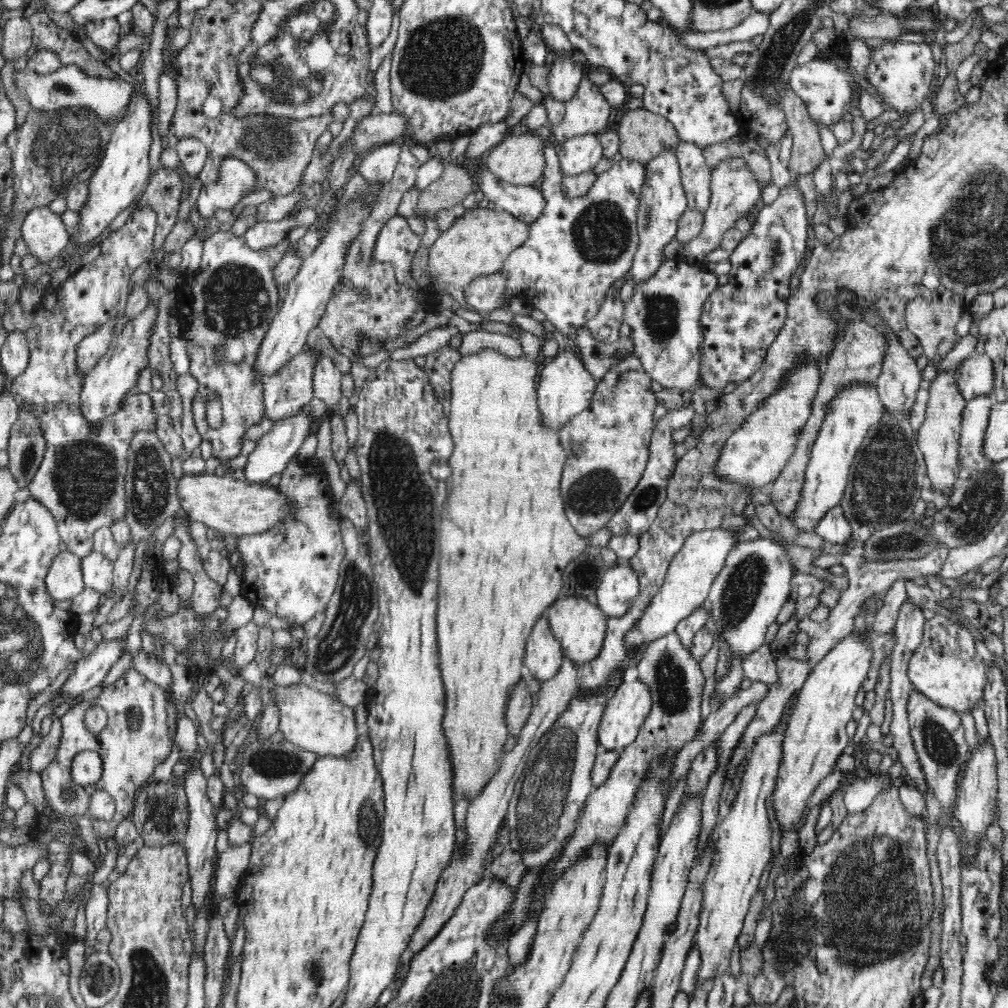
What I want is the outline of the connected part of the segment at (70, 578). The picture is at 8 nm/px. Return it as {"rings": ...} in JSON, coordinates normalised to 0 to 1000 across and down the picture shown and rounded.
{"rings":[[[67,546],[59,547],[47,567],[45,579],[54,595],[71,595],[80,589],[85,583],[80,554]]]}

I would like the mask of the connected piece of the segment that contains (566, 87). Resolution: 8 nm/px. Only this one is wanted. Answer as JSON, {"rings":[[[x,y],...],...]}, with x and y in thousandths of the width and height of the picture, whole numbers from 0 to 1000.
{"rings":[[[567,53],[555,54],[545,66],[543,73],[545,95],[554,101],[563,101],[569,98],[571,89],[579,75],[577,64],[566,59]]]}

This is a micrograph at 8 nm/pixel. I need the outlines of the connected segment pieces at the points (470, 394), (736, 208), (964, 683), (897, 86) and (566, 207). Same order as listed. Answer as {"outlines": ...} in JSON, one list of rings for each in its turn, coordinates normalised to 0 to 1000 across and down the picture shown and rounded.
{"outlines":[[[[482,344],[471,350],[458,352],[450,362],[447,369],[448,390],[446,412],[443,415],[445,430],[447,431],[450,444],[445,452],[447,471],[441,476],[444,492],[438,512],[436,522],[436,583],[434,598],[434,637],[437,657],[437,667],[440,678],[442,700],[439,713],[439,722],[444,735],[446,755],[448,755],[448,788],[454,792],[463,790],[469,795],[475,786],[478,786],[481,777],[494,764],[497,750],[500,748],[498,741],[505,729],[502,723],[502,697],[505,685],[509,679],[521,670],[520,653],[522,651],[522,637],[528,628],[532,617],[539,611],[540,605],[550,599],[554,590],[560,586],[559,576],[562,563],[569,555],[583,544],[581,533],[575,532],[561,511],[559,494],[557,491],[557,474],[563,447],[556,439],[556,432],[552,426],[544,425],[538,420],[538,410],[534,406],[533,386],[531,385],[532,373],[535,372],[534,362],[531,358],[517,354],[504,354],[494,348]]],[[[731,156],[716,161],[705,171],[705,188],[703,205],[698,210],[694,232],[685,238],[685,241],[678,242],[677,254],[681,255],[683,262],[699,260],[700,254],[715,244],[718,230],[722,226],[728,226],[734,216],[742,216],[742,212],[750,206],[757,187],[740,166],[740,160]]],[[[938,611],[919,615],[916,635],[903,653],[900,670],[906,683],[935,702],[943,702],[954,709],[975,694],[980,663],[968,647],[967,634],[961,625],[945,619]]],[[[921,42],[879,43],[871,48],[865,48],[865,58],[859,65],[859,78],[871,89],[874,100],[879,108],[887,107],[893,113],[902,114],[914,107],[920,97],[921,89],[927,77],[927,57],[925,57],[924,45]]],[[[541,142],[542,166],[534,187],[538,189],[542,202],[538,212],[525,222],[525,236],[506,252],[494,270],[474,273],[459,286],[459,291],[463,302],[480,313],[498,306],[502,294],[522,296],[528,300],[530,307],[538,308],[542,316],[550,321],[553,332],[569,337],[571,327],[595,312],[595,304],[605,293],[607,282],[626,268],[634,244],[631,208],[635,204],[633,192],[638,187],[641,169],[639,162],[618,156],[605,169],[592,175],[589,184],[578,193],[564,195],[557,188],[557,166],[552,156],[552,146]]]]}

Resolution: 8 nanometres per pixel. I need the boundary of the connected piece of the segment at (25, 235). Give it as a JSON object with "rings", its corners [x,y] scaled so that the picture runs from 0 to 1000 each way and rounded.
{"rings":[[[48,203],[33,206],[23,218],[21,238],[42,262],[58,255],[69,237],[60,213]]]}

